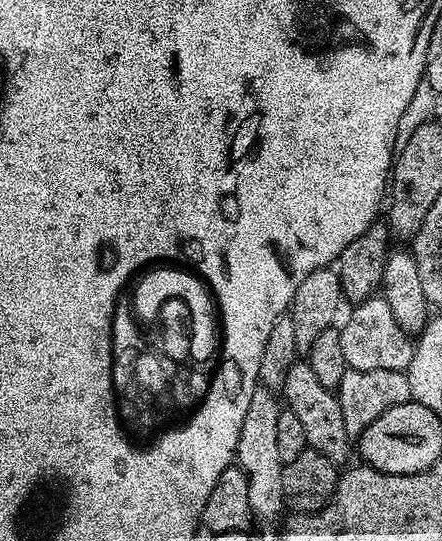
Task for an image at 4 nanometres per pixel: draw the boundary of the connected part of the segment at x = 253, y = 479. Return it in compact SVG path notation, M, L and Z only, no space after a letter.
M257 387L254 399L250 399L250 411L242 423L242 435L238 439L234 457L239 468L248 477L248 498L253 514L264 521L272 521L280 512L285 512L282 495L282 471L284 465L278 455L278 415L282 405L277 394L267 387Z

